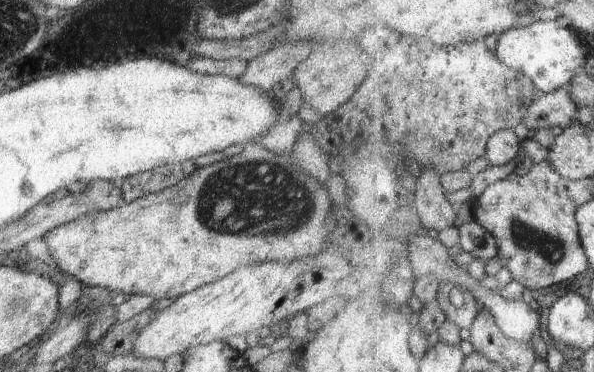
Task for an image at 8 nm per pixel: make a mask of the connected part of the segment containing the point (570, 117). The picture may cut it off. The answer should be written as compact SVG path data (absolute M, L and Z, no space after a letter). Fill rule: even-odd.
M570 87L549 94L539 92L524 123L531 134L557 125L565 129L578 121L578 110Z

